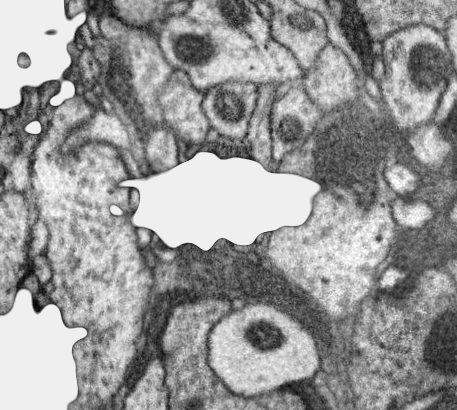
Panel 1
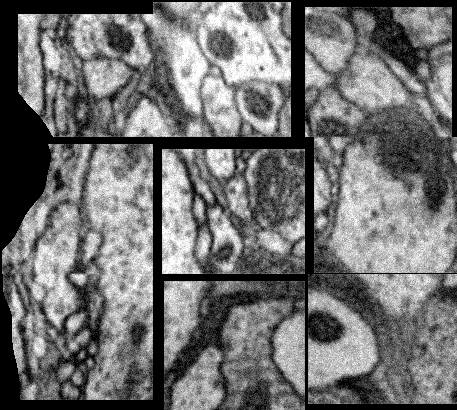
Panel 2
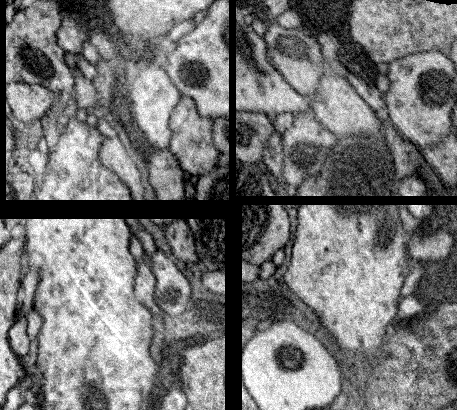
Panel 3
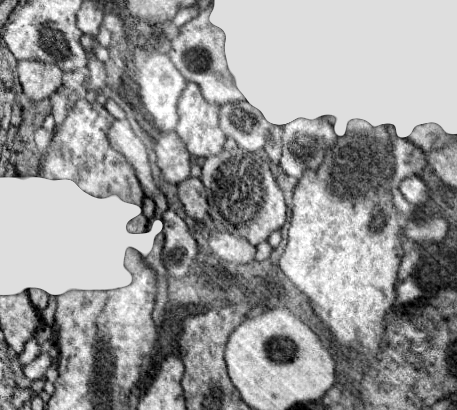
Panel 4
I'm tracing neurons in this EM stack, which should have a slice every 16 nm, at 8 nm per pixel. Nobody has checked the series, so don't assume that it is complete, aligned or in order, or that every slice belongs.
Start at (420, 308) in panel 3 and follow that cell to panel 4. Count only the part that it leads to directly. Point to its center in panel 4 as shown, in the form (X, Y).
(408, 292)

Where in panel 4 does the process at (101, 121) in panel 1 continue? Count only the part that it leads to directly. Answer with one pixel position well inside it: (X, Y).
(122, 137)

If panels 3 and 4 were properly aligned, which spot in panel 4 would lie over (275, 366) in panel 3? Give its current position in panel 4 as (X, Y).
(263, 358)

